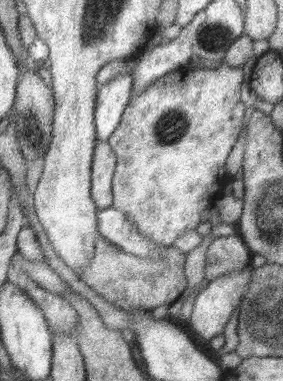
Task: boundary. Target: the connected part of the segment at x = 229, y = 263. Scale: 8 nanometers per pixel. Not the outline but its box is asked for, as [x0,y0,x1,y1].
[206,234,253,280]

